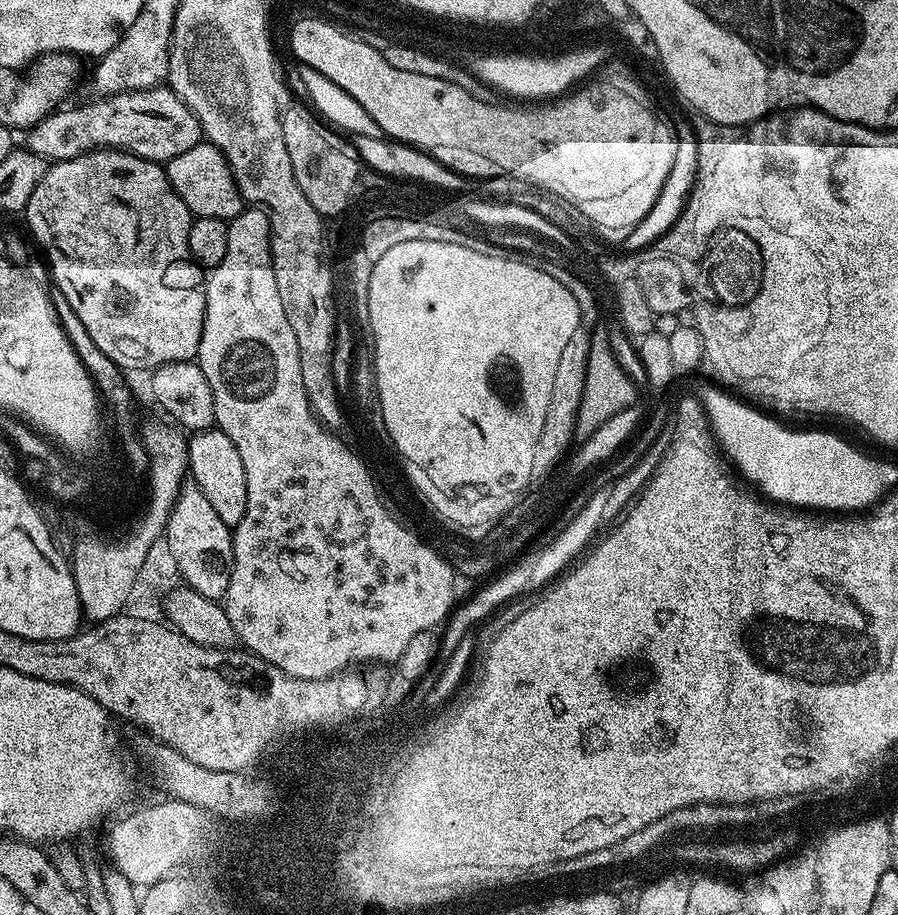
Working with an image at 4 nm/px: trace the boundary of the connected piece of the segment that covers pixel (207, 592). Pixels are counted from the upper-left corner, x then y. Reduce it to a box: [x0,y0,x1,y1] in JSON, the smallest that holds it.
[166,482,234,601]

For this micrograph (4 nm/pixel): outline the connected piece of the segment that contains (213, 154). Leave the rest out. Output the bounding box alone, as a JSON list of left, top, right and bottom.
[166,142,246,222]

